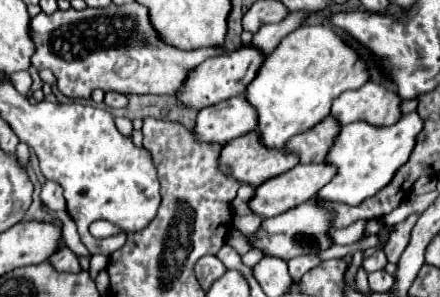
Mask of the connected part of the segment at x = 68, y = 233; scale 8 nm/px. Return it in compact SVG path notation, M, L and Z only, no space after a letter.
M42 204L43 209L52 215L54 218L59 219L63 226L62 226L62 235L65 240L66 245L68 248L73 251L73 253L77 256L88 256L91 257L91 253L85 247L85 245L81 242L79 234L77 232L77 227L70 216L70 214L65 210L62 212L53 212L50 211L44 204Z

